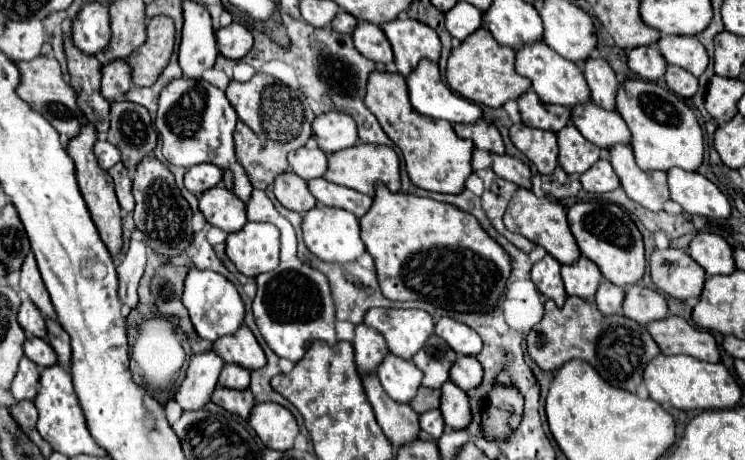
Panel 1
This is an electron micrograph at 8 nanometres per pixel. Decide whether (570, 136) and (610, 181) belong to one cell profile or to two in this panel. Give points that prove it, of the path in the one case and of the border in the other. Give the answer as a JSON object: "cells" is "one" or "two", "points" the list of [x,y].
{"cells":"two","points":[[578,177],[579,175],[582,175],[584,172],[586,172],[586,170],[589,170],[604,155]]}

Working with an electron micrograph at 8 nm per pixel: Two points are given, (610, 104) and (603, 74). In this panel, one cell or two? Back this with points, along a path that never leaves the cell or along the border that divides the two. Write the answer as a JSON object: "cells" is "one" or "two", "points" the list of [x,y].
{"cells":"one","points":[[603,89]]}

